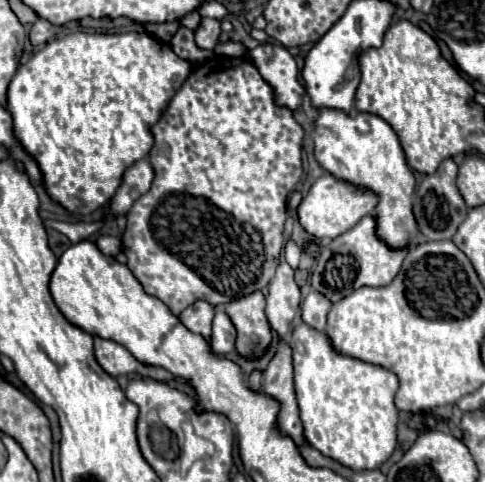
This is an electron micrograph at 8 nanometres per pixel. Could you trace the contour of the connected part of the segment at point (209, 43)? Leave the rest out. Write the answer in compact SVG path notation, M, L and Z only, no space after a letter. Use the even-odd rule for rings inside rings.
M202 18L197 31L195 31L197 47L213 49L217 39L219 39L219 33L221 33L221 29L219 29L219 21L217 19L208 20L208 18Z

